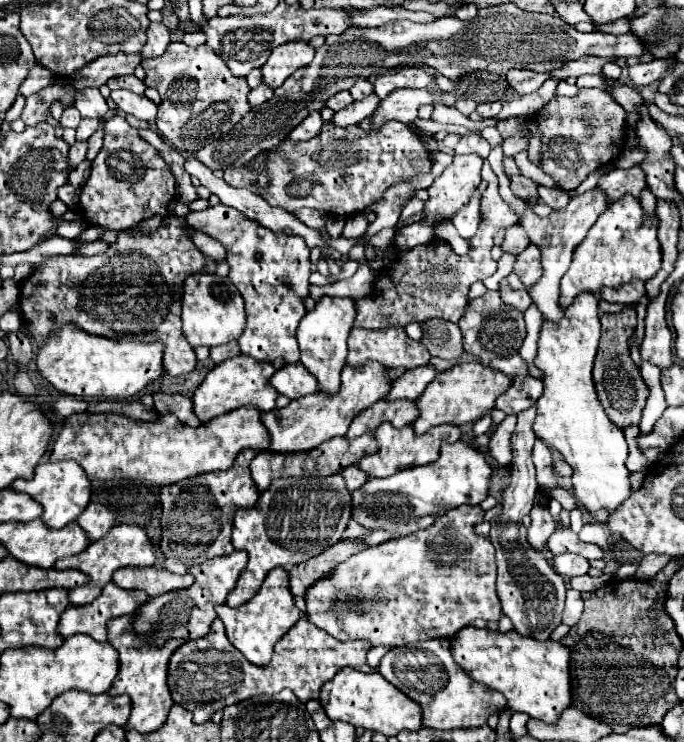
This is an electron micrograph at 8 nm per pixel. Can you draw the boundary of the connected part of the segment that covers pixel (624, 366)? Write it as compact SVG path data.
M623 308L617 314L601 316L601 340L599 340L599 350L595 356L593 382L595 382L597 396L607 412L607 416L619 428L625 428L629 424L639 424L645 400L649 396L649 390L641 378L641 372L629 358L627 338L633 334L635 326L637 326L637 312L633 308Z

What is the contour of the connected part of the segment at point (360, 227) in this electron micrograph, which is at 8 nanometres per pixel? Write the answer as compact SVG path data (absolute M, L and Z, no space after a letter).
M359 212L359 214L355 214L355 216L351 216L351 218L347 220L341 236L345 236L345 238L359 238L359 236L365 234L367 226L369 226L369 220L365 218L363 212Z

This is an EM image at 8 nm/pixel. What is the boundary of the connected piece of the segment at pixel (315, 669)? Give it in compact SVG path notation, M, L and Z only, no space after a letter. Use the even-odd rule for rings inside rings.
M215 618L211 632L207 636L189 640L173 652L167 670L167 682L173 702L185 706L185 710L193 712L193 720L197 724L203 724L211 720L211 716L217 710L225 708L227 704L235 704L245 698L261 694L277 694L283 688L289 688L301 702L317 700L323 682L333 678L341 668L351 666L361 672L373 672L375 668L369 668L365 660L367 650L369 650L367 642L335 640L333 636L325 634L325 630L319 630L317 626L307 622L307 618L301 618L289 630L289 634L285 634L277 642L271 664L259 668L253 666L235 646L231 646L231 642L225 636L223 622ZM217 648L223 648L223 652L219 652Z

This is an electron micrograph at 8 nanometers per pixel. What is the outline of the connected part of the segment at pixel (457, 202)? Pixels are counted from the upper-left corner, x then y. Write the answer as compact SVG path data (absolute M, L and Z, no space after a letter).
M477 154L455 156L453 164L427 188L429 200L425 202L425 218L421 222L437 226L467 206L481 182L481 164L483 160Z

